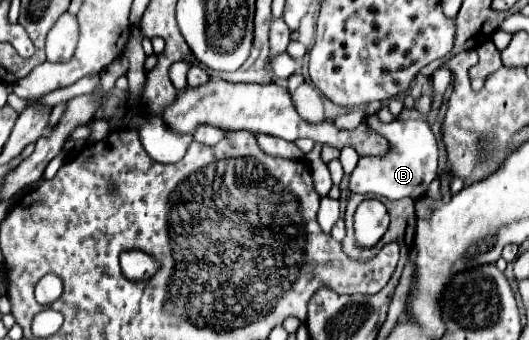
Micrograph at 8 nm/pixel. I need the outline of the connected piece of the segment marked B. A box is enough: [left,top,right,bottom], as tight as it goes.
[350,115,438,199]

